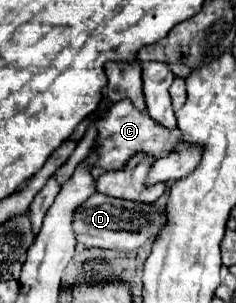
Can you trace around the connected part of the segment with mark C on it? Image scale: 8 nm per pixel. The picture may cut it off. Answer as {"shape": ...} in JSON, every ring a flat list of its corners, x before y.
{"shape":[[128,98,116,102,104,114,104,118,96,122,96,126,98,126,96,144,100,146,96,166,102,166,104,170,120,170,122,164,126,164,126,160,136,152,148,152,154,158,166,156,182,142,182,130,180,128,158,126,158,122,154,118,150,118,148,110,138,110,132,104,132,100,128,100]]}

